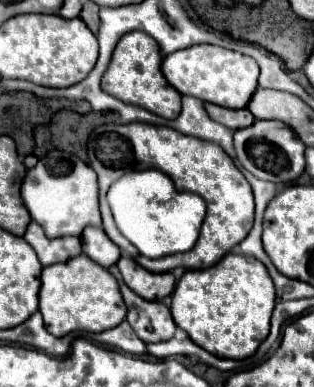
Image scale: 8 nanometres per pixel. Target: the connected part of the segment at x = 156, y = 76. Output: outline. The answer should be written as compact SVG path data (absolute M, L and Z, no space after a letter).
M142 31L126 33L118 41L112 61L102 77L102 91L124 103L138 105L164 119L176 119L180 115L180 93L174 87L170 87L170 83L164 79L160 63L162 63L160 47L158 43L154 43L154 39L150 39L150 35Z

